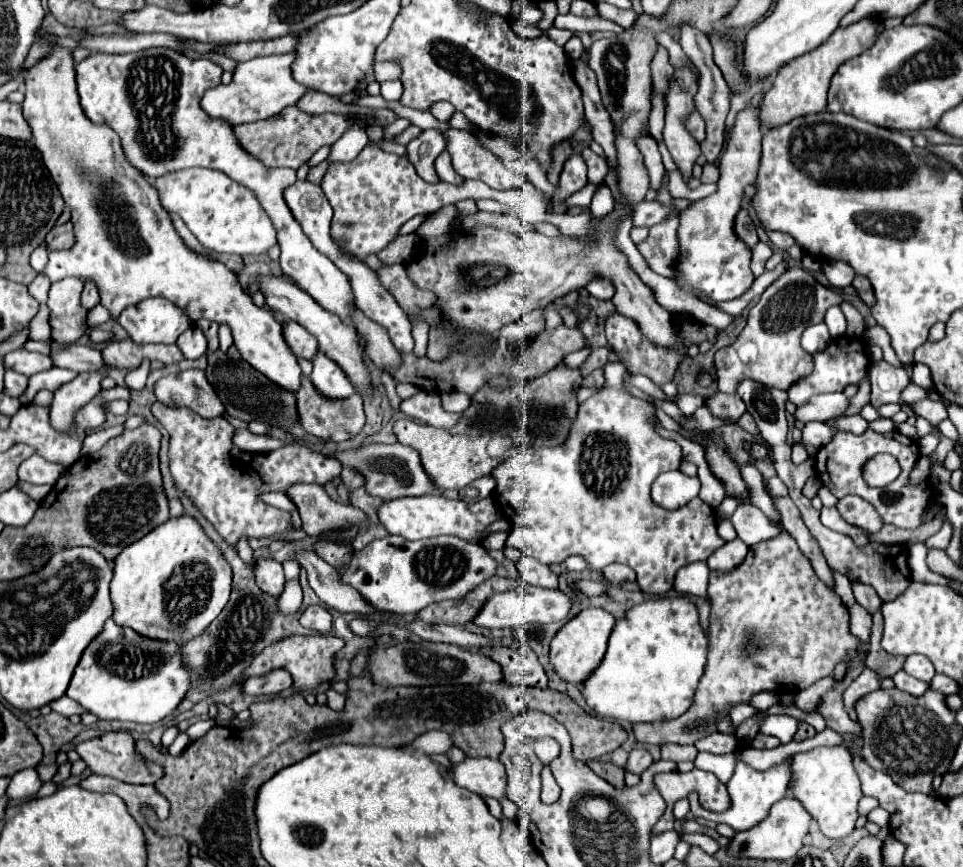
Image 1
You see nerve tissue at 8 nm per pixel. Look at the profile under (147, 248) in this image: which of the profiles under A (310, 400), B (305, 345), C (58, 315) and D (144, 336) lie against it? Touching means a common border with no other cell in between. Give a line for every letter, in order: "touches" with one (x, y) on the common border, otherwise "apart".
A: touches (301, 385)
B: touches (287, 343)
C: touches (70, 278)
D: touches (162, 298)

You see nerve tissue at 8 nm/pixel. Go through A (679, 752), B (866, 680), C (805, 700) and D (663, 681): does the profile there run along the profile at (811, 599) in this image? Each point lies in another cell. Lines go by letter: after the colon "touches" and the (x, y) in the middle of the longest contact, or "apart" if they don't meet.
A: touches (677, 744)
B: apart
C: touches (812, 683)
D: touches (694, 693)

